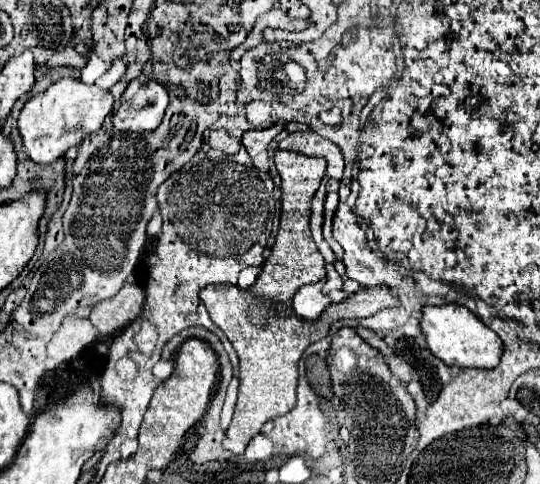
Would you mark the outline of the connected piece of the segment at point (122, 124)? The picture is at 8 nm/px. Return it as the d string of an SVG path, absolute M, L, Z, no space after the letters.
M141 75L129 81L123 91L121 107L113 115L113 127L119 131L155 131L161 125L167 103L167 91L157 81Z

